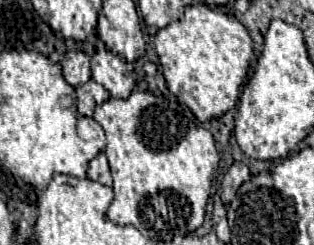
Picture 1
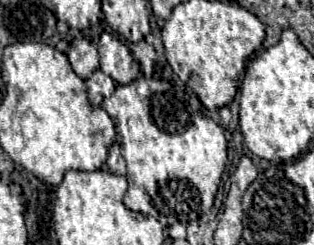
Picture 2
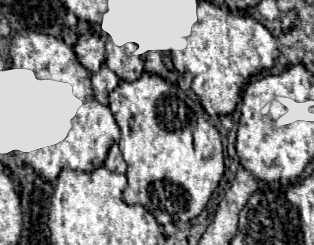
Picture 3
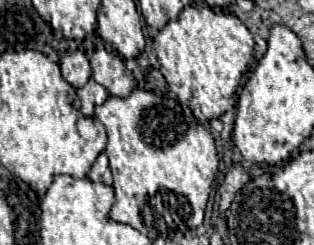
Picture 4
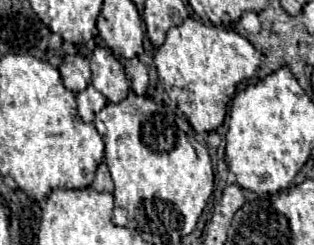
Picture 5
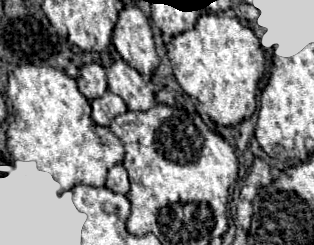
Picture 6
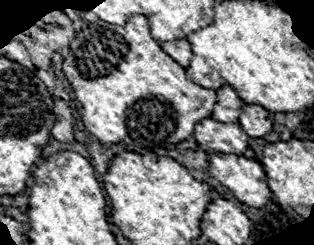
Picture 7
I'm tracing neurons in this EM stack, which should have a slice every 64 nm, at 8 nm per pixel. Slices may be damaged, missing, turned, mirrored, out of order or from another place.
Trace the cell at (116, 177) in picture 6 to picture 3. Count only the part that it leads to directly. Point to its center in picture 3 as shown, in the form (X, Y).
(115, 162)

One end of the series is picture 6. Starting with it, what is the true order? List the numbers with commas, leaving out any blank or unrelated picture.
6, 7, 1, 4, 2, 5, 3

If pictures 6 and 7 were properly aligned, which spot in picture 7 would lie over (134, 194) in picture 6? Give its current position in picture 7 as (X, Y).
(158, 47)

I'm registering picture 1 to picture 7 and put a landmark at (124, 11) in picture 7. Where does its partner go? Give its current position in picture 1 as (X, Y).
(120, 233)

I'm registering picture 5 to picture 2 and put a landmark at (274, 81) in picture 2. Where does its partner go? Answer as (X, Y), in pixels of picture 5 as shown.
(265, 108)

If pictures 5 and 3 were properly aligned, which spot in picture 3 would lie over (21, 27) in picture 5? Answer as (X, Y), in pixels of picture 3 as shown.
(37, 5)

